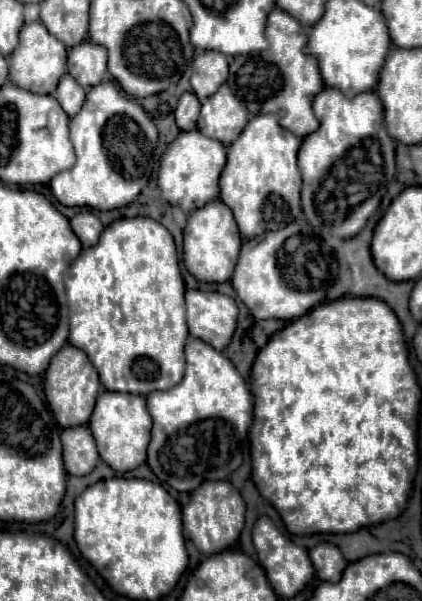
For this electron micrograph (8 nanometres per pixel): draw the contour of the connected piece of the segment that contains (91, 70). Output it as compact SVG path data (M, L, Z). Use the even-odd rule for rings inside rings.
M89 40L69 48L67 70L83 86L91 88L99 84L107 70L107 50Z

